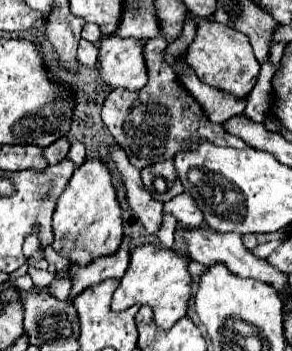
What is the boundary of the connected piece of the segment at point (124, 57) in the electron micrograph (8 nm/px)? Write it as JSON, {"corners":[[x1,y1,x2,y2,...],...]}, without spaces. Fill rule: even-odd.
{"corners":[[108,36,100,44,98,72,112,88,140,90,148,82,148,68,144,68,144,40]]}

